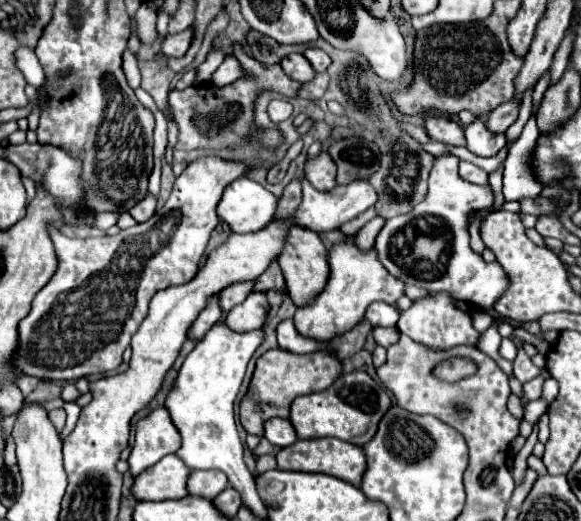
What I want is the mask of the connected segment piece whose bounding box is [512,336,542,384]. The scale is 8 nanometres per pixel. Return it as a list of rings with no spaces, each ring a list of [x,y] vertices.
[[[512,336],[512,340],[514,340],[514,344],[518,346],[518,356],[516,356],[516,360],[514,360],[514,376],[524,384],[524,382],[536,378],[542,370],[532,364],[530,356],[528,356],[528,354],[524,352],[524,348],[522,348],[522,340],[516,338],[516,336]]]

